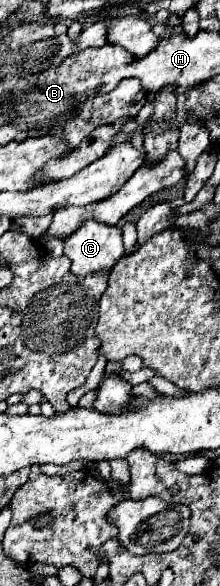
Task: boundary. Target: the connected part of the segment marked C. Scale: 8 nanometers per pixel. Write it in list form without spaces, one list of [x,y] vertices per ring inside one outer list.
[[[86,221],[64,239],[64,255],[72,261],[72,273],[78,277],[114,267],[124,255],[120,227]]]

